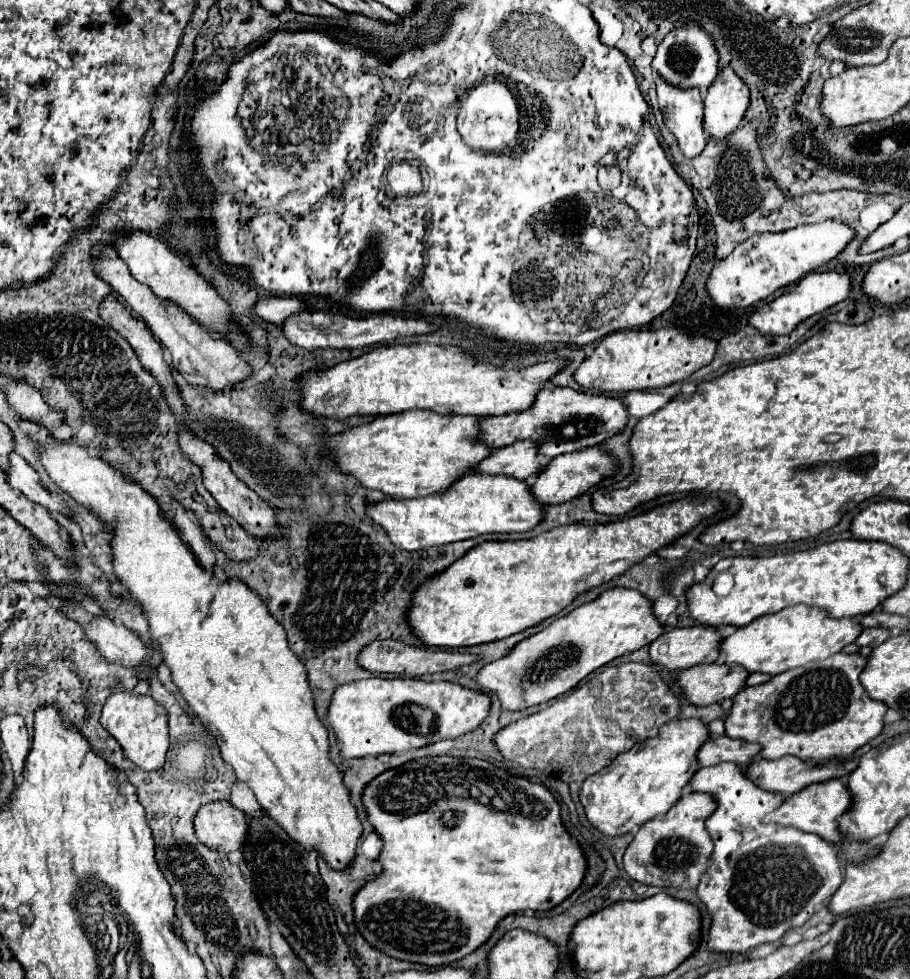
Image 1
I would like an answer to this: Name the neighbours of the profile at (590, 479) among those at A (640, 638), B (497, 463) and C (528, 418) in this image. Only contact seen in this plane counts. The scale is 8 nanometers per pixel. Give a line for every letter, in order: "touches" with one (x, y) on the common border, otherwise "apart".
A: apart
B: touches (537, 474)
C: touches (576, 451)

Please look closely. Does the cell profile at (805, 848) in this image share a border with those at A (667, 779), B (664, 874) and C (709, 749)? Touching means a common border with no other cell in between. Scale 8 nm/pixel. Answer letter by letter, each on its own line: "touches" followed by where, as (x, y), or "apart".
A: touches (693, 775)
B: touches (708, 831)
C: touches (723, 762)

